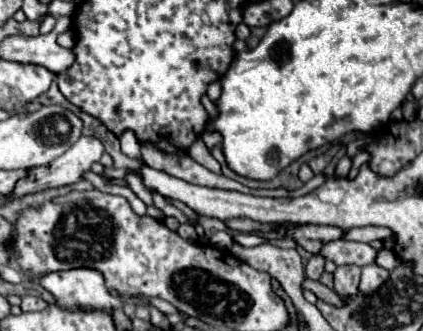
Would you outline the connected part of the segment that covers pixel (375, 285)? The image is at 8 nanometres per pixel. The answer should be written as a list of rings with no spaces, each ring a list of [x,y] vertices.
[[[365,265],[361,267],[361,285],[359,285],[359,291],[361,293],[373,293],[377,291],[389,277],[389,271],[379,267],[379,265]]]

